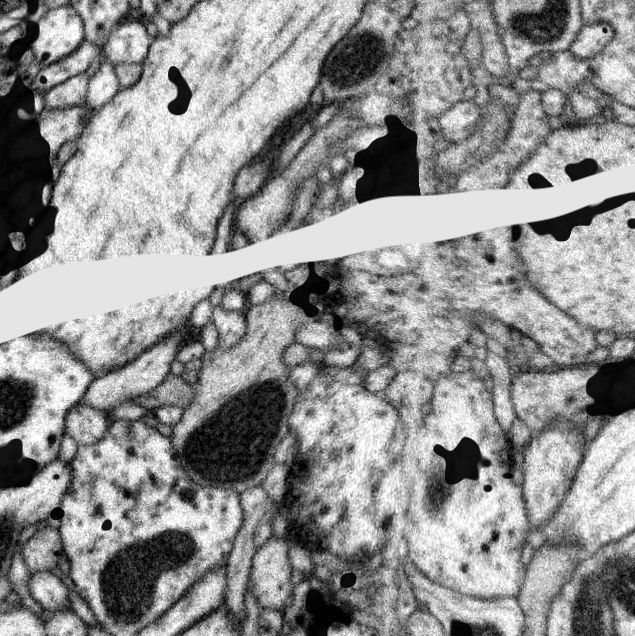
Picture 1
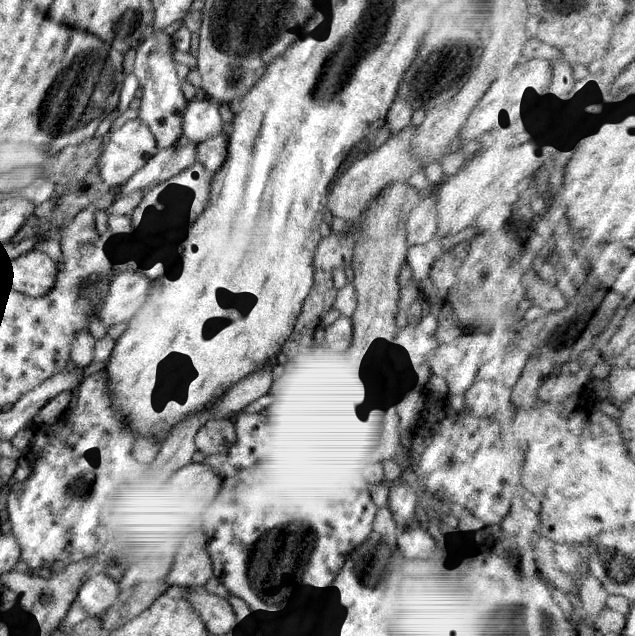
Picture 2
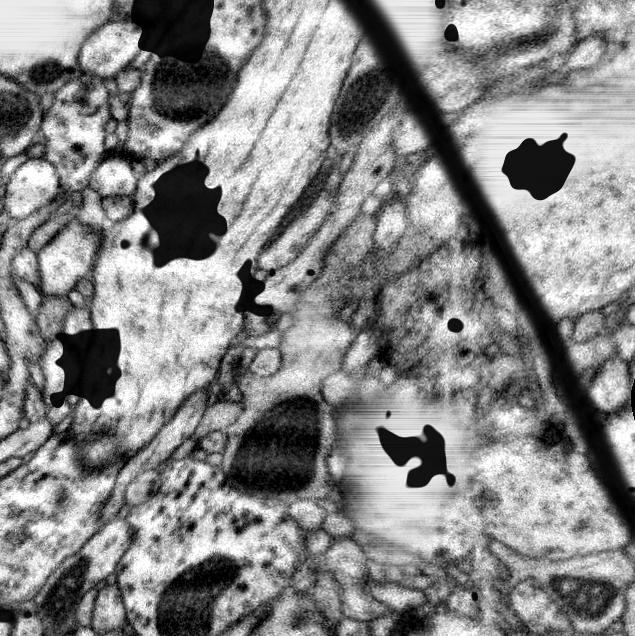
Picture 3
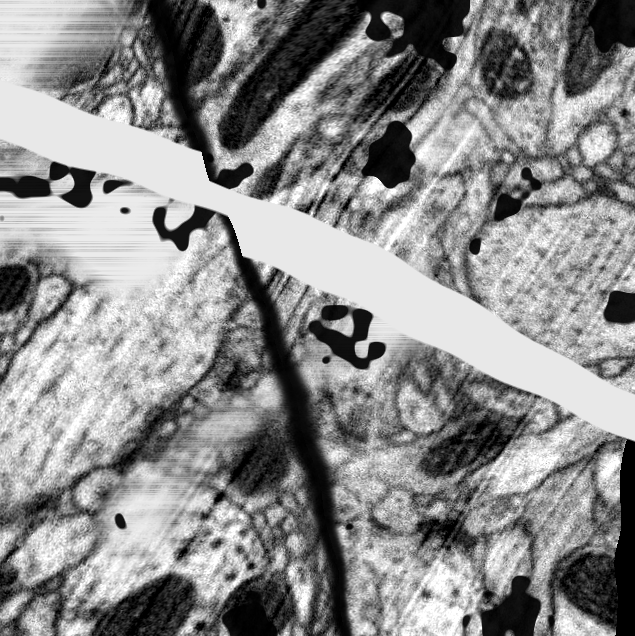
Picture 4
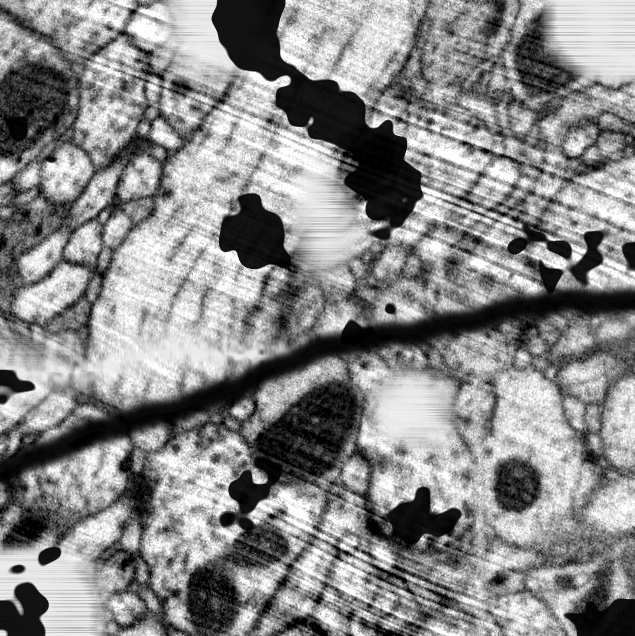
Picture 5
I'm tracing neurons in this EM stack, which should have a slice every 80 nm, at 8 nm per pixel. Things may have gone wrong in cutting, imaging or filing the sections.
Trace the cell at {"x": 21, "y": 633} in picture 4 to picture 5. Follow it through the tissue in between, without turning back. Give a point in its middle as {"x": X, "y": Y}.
{"x": 115, "y": 575}

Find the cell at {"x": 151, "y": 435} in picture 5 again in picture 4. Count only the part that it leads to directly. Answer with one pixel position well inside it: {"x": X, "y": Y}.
{"x": 97, "y": 489}

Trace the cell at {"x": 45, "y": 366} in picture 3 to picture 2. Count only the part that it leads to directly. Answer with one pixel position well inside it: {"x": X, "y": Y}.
{"x": 126, "y": 296}

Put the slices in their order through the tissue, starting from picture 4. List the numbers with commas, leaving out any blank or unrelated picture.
4, 2, 3, 1, 5

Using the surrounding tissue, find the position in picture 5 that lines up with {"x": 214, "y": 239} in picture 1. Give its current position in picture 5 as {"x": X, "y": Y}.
{"x": 255, "y": 337}

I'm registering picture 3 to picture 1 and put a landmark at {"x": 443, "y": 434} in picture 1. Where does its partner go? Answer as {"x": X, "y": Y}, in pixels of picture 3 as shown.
{"x": 490, "y": 457}

